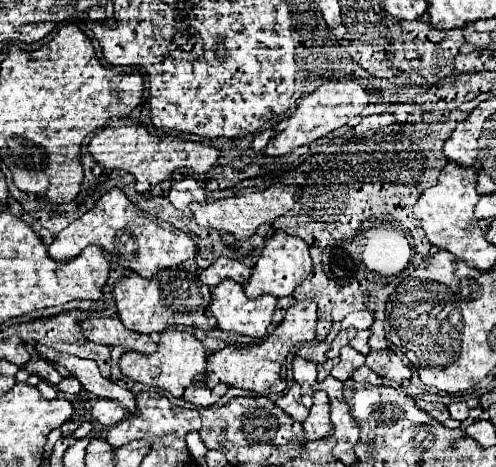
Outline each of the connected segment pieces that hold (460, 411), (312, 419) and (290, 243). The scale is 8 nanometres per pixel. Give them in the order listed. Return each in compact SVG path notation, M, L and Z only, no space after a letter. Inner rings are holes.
M465 402L449 404L449 412L451 412L451 418L455 418L455 420L465 420L469 416L469 408Z
M317 390L313 394L313 406L309 410L307 420L303 422L305 438L307 440L319 440L327 434L331 434L331 422L329 422L329 398L323 390Z
M277 230L263 246L261 256L257 260L257 264L253 266L253 274L251 280L243 286L247 298L257 298L259 294L273 294L277 298L281 296L289 296L295 286L299 286L311 272L313 264L309 258L309 246L295 236L285 234L283 230Z

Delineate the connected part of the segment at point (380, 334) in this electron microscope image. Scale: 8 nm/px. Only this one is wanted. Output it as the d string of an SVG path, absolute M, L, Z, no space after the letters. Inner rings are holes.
M379 320L373 322L371 326L371 338L369 338L369 346L373 350L385 350L387 348L387 338L385 338L385 330L383 324Z

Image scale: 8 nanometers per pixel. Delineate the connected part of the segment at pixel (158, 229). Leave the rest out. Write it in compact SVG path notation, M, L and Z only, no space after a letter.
M119 188L105 192L97 200L93 210L85 212L73 224L61 230L47 250L53 260L71 260L89 244L101 246L107 254L115 258L115 262L137 272L143 278L151 278L157 274L157 270L163 268L175 268L197 254L193 240L185 232L175 230L171 224L155 222L141 216L137 206Z

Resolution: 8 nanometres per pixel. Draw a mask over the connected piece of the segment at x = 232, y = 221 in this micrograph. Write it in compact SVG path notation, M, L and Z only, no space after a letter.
M273 184L267 190L257 190L257 192L249 192L243 196L233 196L233 198L221 198L221 200L213 200L213 202L191 202L189 204L195 220L199 222L199 226L207 226L207 228L215 228L215 230L225 230L229 234L233 234L237 240L245 240L249 236L253 236L253 232L257 230L257 226L275 220L277 216L283 216L285 212L289 212L293 208L293 188L285 186L285 184Z

